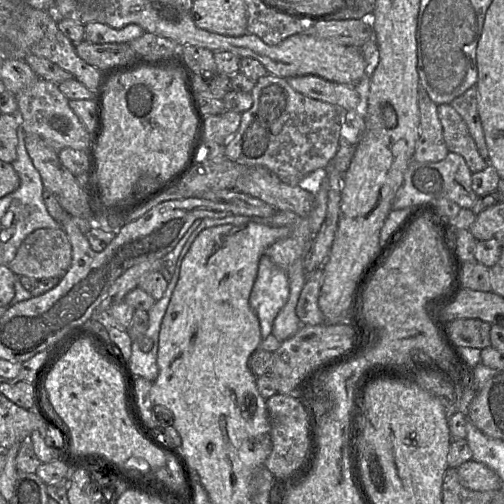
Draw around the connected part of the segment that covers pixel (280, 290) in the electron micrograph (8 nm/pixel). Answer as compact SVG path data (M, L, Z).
M263 255L249 297L249 304L259 319L262 339L272 333L274 320L286 304L289 292L288 274Z

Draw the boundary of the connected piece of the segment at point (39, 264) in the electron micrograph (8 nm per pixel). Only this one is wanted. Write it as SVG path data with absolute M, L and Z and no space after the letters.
M37 229L21 243L8 268L15 275L37 280L62 278L72 261L72 246L65 230Z

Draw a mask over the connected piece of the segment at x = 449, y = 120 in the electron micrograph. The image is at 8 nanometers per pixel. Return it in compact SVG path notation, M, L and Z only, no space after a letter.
M451 103L438 105L437 112L449 152L461 155L472 173L484 170L489 161L484 160L479 154L465 121Z

